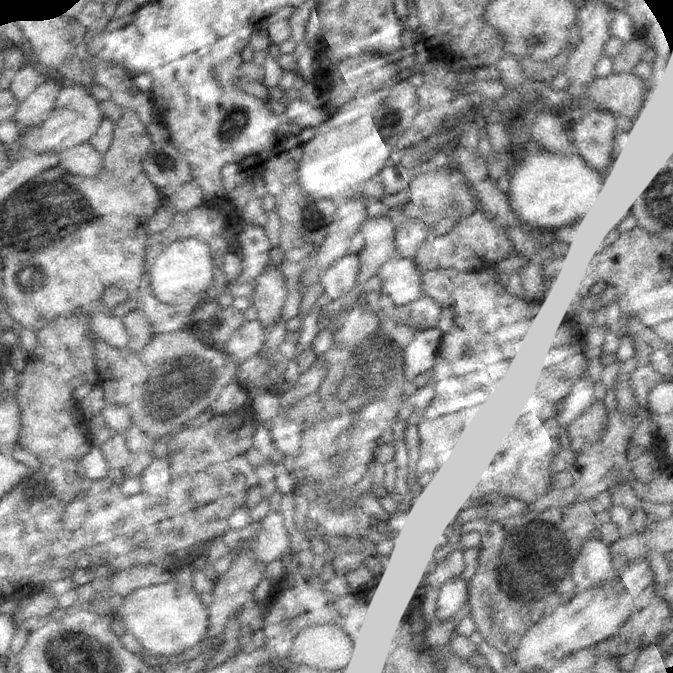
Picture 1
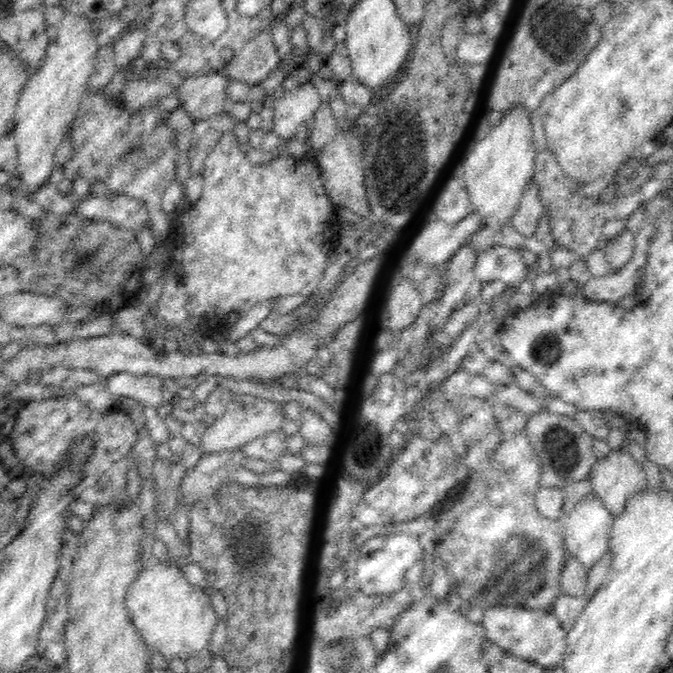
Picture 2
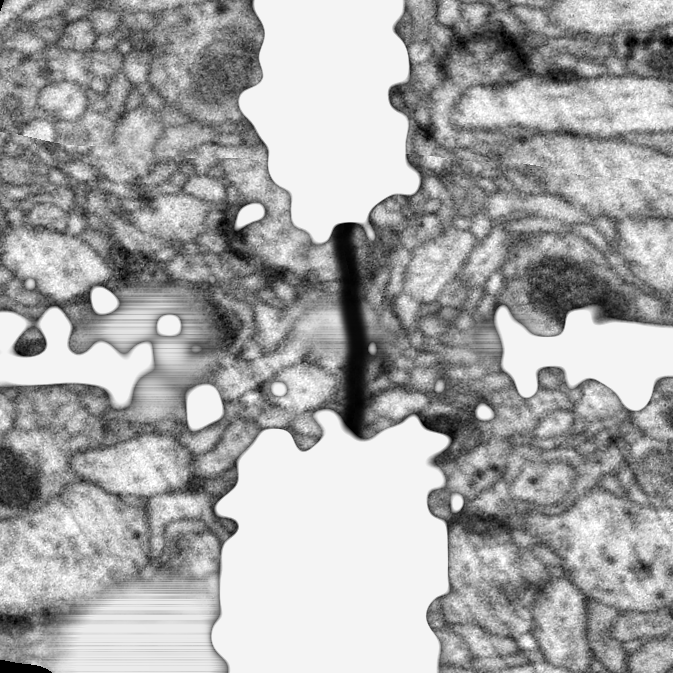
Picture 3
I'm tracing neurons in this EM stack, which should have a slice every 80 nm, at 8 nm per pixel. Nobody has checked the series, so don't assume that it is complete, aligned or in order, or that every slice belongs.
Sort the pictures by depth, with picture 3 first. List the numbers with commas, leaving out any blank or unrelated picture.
3, 2, 1

